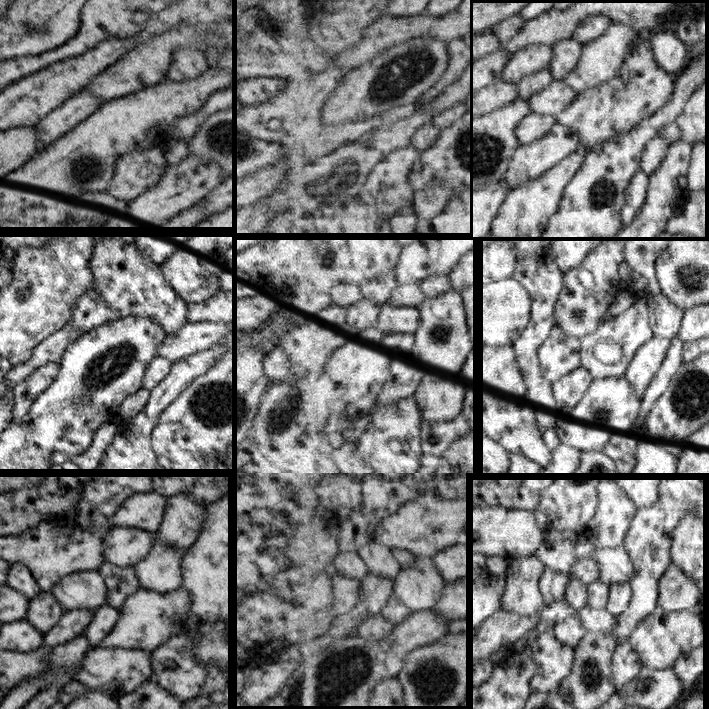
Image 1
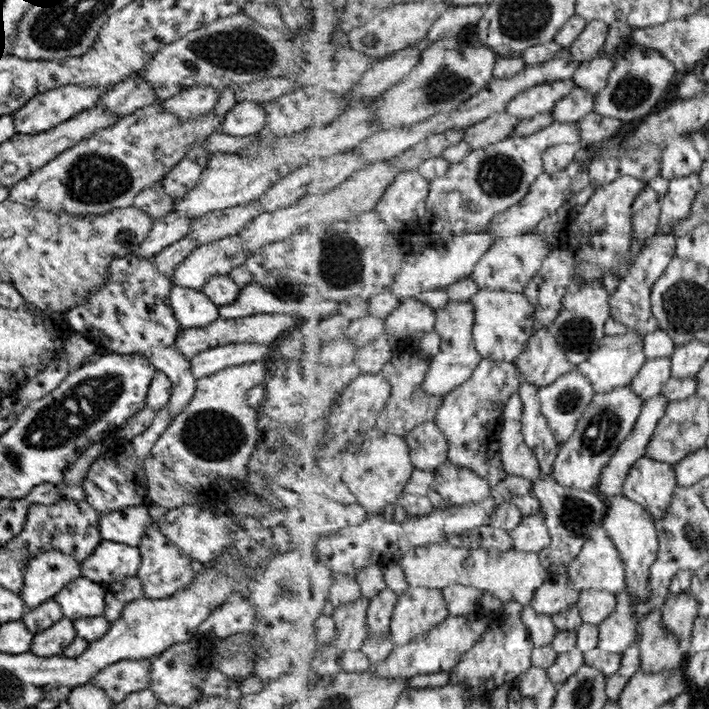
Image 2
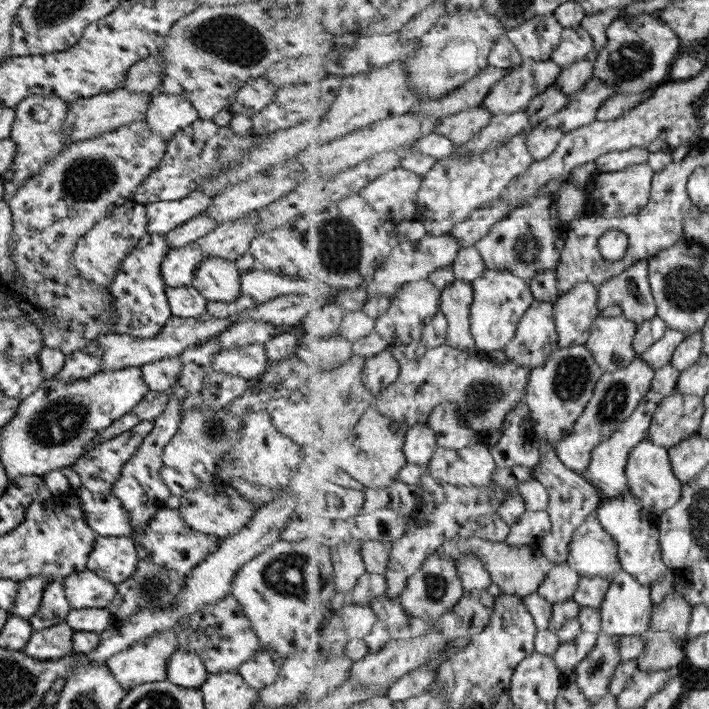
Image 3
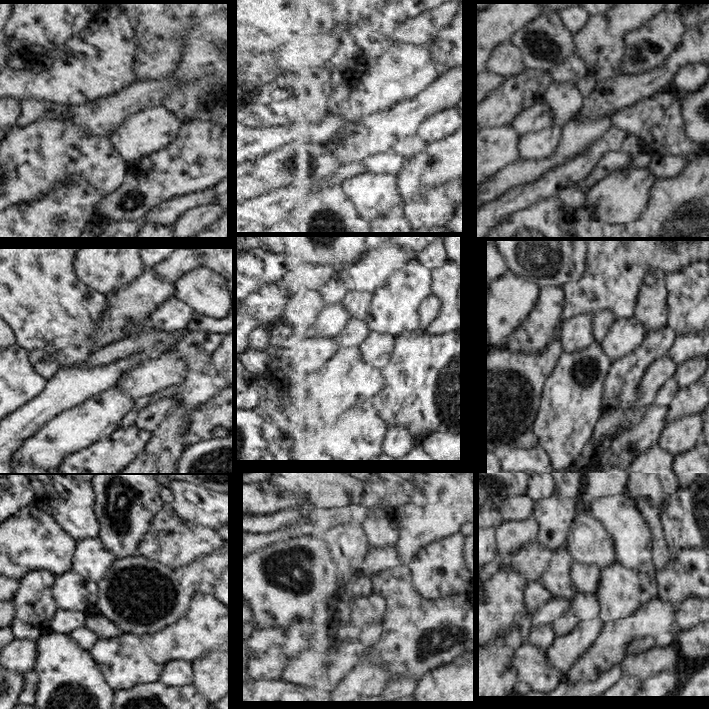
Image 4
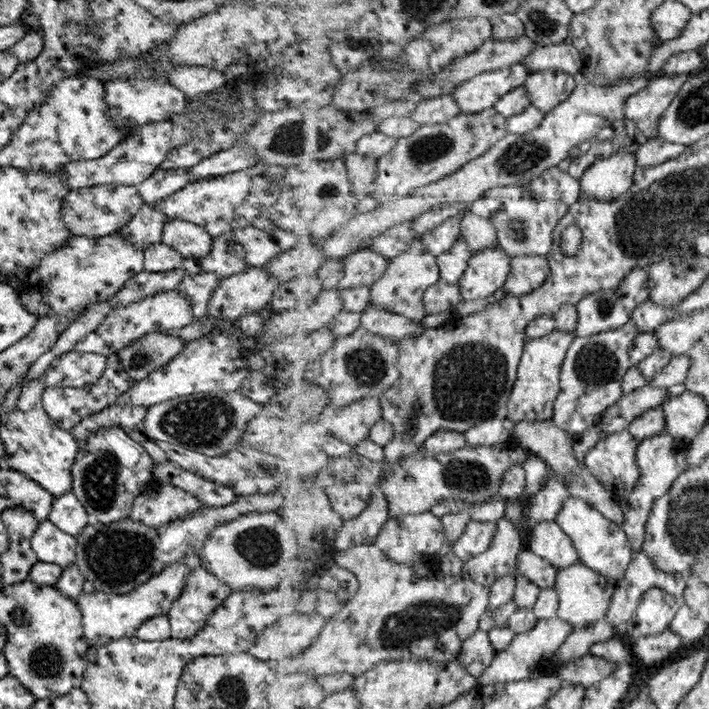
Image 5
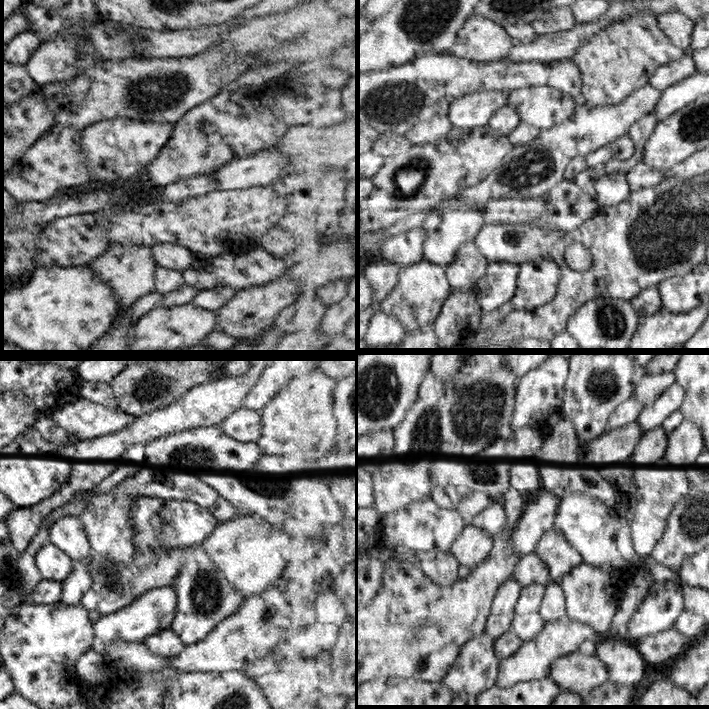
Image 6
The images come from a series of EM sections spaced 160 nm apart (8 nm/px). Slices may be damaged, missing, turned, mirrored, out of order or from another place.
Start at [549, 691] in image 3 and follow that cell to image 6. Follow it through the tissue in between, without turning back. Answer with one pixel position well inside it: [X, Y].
[478, 668]

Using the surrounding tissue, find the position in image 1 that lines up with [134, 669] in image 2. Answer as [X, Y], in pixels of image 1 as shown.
[137, 655]

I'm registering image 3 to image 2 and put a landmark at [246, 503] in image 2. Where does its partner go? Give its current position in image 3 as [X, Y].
[252, 494]

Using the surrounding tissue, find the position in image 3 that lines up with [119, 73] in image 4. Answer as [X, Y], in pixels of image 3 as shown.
[129, 69]

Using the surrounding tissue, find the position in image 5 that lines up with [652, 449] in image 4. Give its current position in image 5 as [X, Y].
[621, 431]

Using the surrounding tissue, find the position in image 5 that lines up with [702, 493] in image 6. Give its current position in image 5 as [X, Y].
[691, 498]

